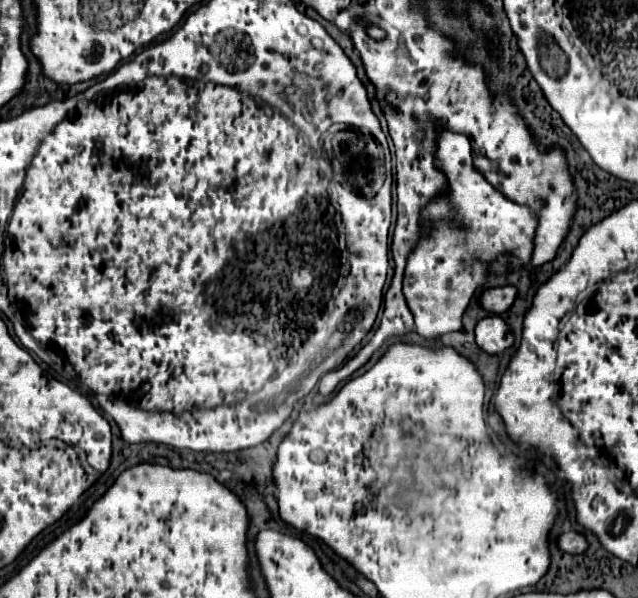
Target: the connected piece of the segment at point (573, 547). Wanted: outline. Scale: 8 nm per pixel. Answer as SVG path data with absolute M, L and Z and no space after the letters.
M569 531L569 533L563 533L559 537L559 547L563 551L567 551L567 553L575 553L577 555L577 553L585 553L587 547L589 547L589 543L587 543L587 539L581 533Z

